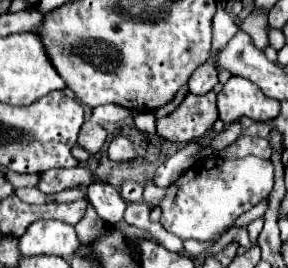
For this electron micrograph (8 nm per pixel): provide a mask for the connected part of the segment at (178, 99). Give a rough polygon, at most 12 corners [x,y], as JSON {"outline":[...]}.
{"outline":[[183,84],[171,102],[155,110],[157,118],[179,108],[189,88]]}

